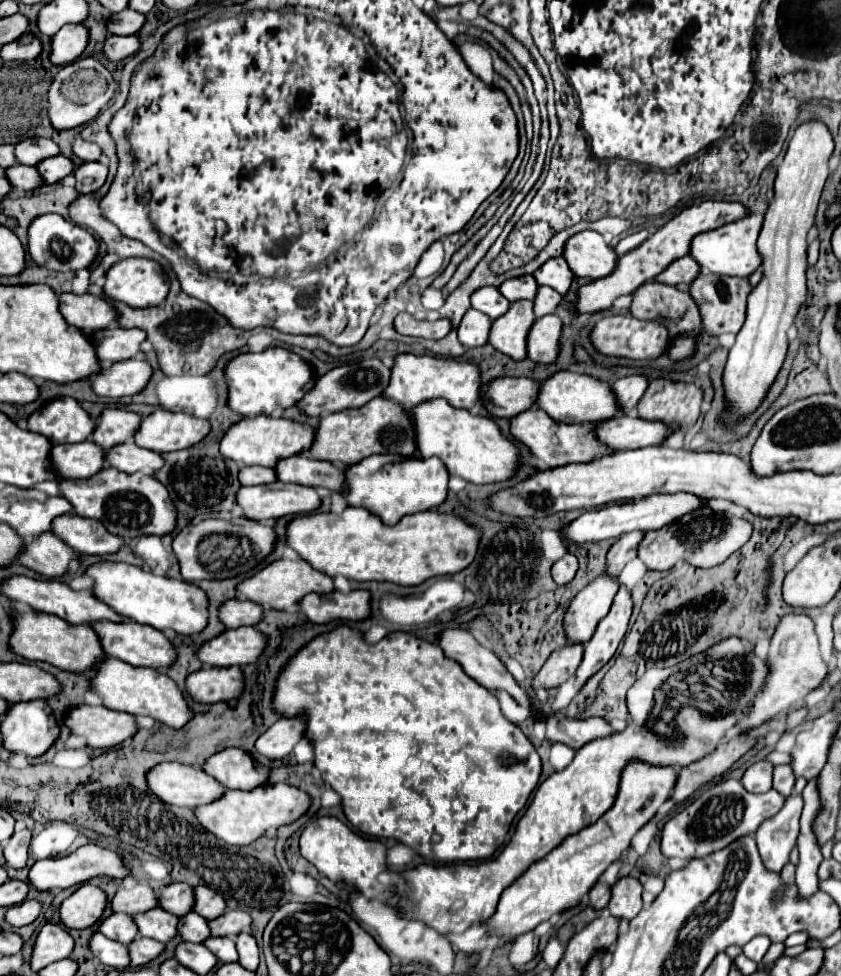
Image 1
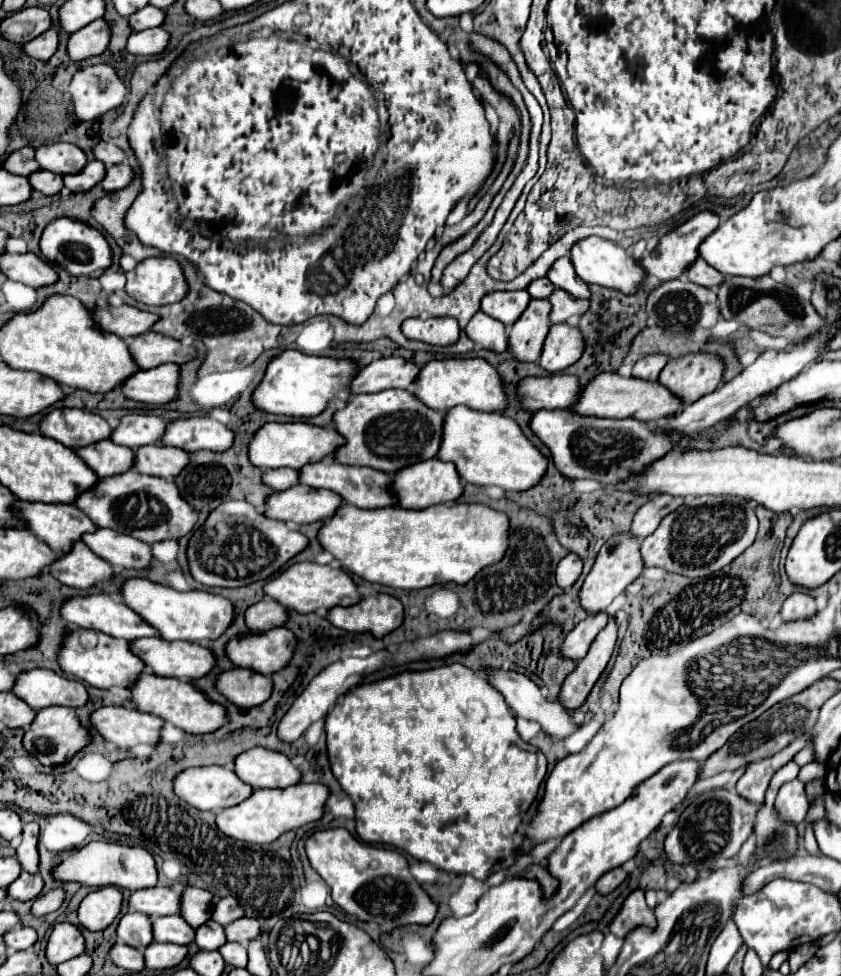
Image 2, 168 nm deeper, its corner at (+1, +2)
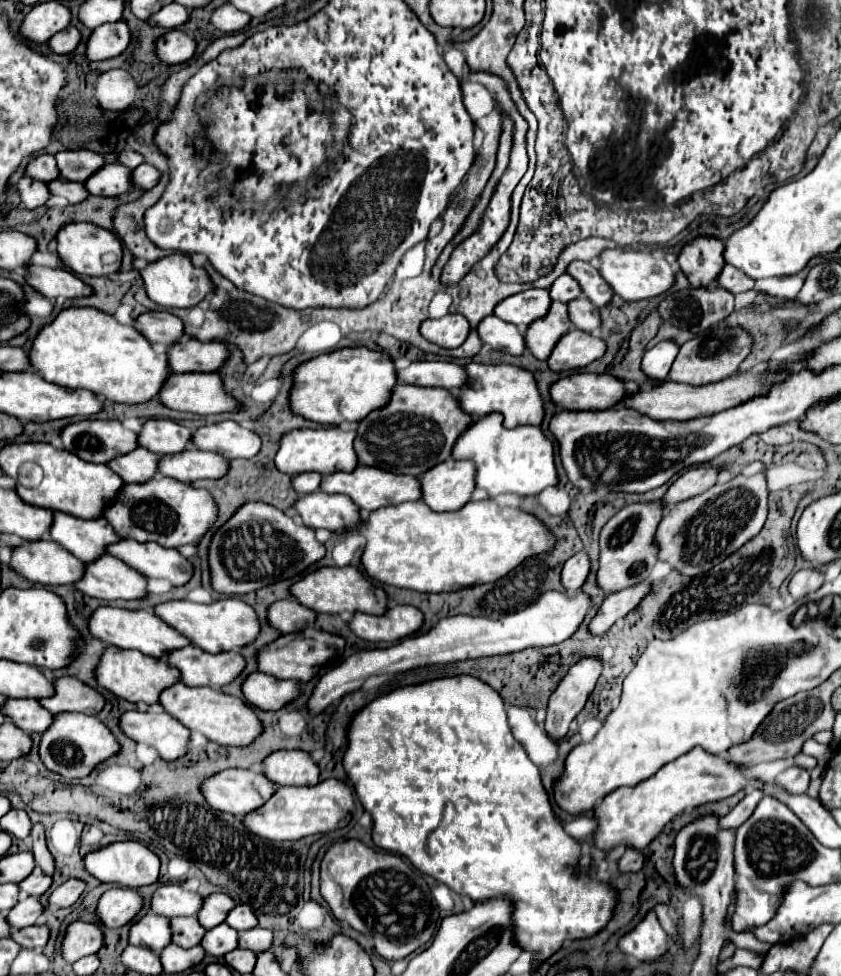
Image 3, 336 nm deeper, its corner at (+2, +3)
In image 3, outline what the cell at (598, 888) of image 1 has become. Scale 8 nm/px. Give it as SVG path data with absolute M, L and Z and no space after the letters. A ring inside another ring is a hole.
M630 848L630 850L626 850L624 856L618 860L618 870L620 870L622 874L626 874L626 872L640 872L640 870L642 870L642 864L644 864L642 854Z

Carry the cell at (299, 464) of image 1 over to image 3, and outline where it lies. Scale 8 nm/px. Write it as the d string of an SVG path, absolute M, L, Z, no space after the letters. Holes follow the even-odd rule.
M358 464L352 472L332 472L322 476L320 482L322 492L340 492L348 494L352 502L366 512L372 512L380 506L396 506L408 500L418 500L420 498L420 484L418 478L412 476L392 476L392 472L384 472L382 468L368 468L364 464Z

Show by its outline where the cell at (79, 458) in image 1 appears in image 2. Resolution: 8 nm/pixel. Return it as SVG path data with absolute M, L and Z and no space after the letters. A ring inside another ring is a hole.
M101 441L83 449L75 449L75 453L99 475L113 477L117 473L127 473L135 463L135 451L113 441Z

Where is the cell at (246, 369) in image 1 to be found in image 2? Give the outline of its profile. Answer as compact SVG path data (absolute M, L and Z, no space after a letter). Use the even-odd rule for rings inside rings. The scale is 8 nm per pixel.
M285 351L275 357L267 373L257 387L253 401L259 409L277 415L289 417L315 417L321 415L333 399L347 403L351 399L351 381L359 373L359 365L351 359L333 359L333 357L315 357L301 351Z

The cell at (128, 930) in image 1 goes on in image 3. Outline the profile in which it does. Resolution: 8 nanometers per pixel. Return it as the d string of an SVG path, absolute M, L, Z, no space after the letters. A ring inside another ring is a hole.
M148 912L140 920L136 920L130 926L130 934L128 934L128 942L132 946L150 948L152 952L160 952L166 944L170 944L170 938L172 938L172 932L170 932L168 920L164 920L164 916L152 914L152 912Z

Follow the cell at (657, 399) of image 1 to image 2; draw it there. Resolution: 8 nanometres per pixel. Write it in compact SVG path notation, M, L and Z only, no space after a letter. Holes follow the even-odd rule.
M689 353L669 359L659 375L659 383L679 395L685 403L693 403L713 393L723 381L725 363L713 353Z

